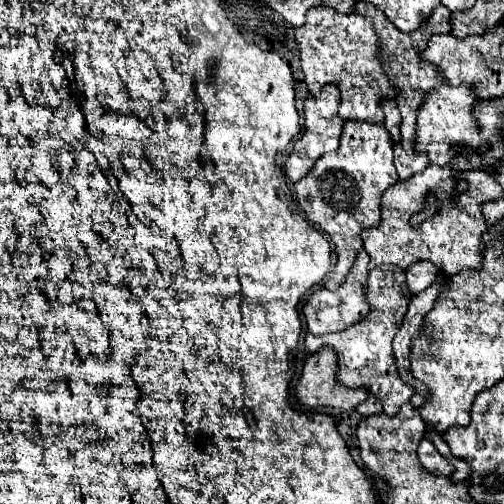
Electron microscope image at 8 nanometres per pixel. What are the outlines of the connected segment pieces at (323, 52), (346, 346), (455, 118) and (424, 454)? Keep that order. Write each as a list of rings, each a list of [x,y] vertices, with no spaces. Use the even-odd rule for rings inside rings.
[[[313,7],[307,13],[307,23],[295,29],[295,39],[299,41],[305,83],[313,95],[317,95],[327,83],[333,83],[341,91],[339,113],[343,119],[383,123],[385,115],[381,113],[381,101],[397,99],[399,89],[393,87],[383,69],[379,39],[367,17],[361,17],[359,13],[337,13],[335,9]]]
[[[381,265],[369,273],[369,289],[367,289],[367,301],[371,305],[369,317],[359,321],[357,325],[351,325],[345,331],[339,333],[327,333],[321,337],[307,335],[305,337],[305,349],[309,353],[319,351],[325,343],[333,345],[333,349],[339,355],[339,373],[337,379],[347,387],[365,387],[369,389],[381,403],[383,411],[387,415],[397,415],[401,405],[409,403],[415,389],[399,377],[397,361],[393,353],[393,337],[403,325],[403,317],[407,313],[407,303],[410,302],[412,293],[405,281],[405,271],[397,267]],[[397,303],[397,305],[393,305]]]
[[[441,85],[437,89],[433,89],[433,93],[427,95],[423,107],[417,113],[417,137],[415,137],[415,147],[417,151],[427,151],[431,163],[437,165],[449,165],[455,159],[473,159],[473,157],[483,157],[485,153],[491,151],[491,145],[487,141],[483,141],[477,133],[479,133],[479,125],[477,125],[477,117],[473,113],[473,105],[477,103],[477,95],[473,87],[467,85],[459,85],[459,87],[451,87],[451,85]]]
[[[423,439],[423,441],[419,443],[417,455],[419,455],[421,465],[423,465],[429,473],[433,473],[433,475],[451,475],[451,473],[455,471],[453,465],[437,453],[437,449],[433,447],[433,443],[431,443],[429,439]]]

